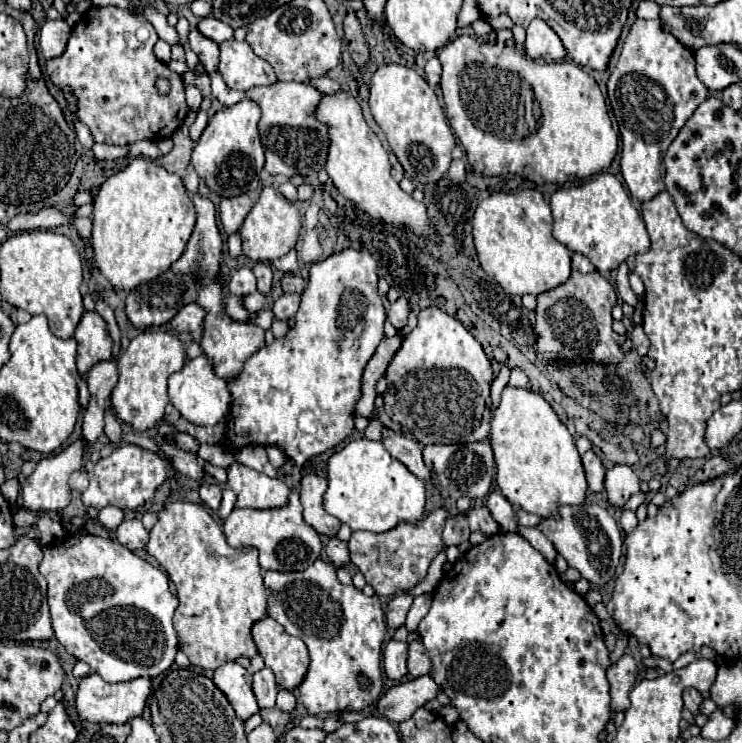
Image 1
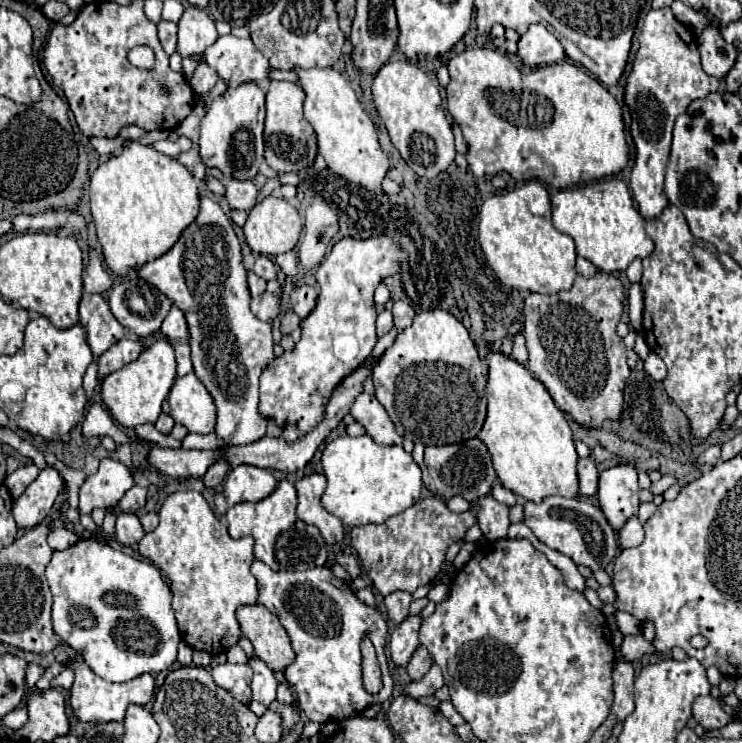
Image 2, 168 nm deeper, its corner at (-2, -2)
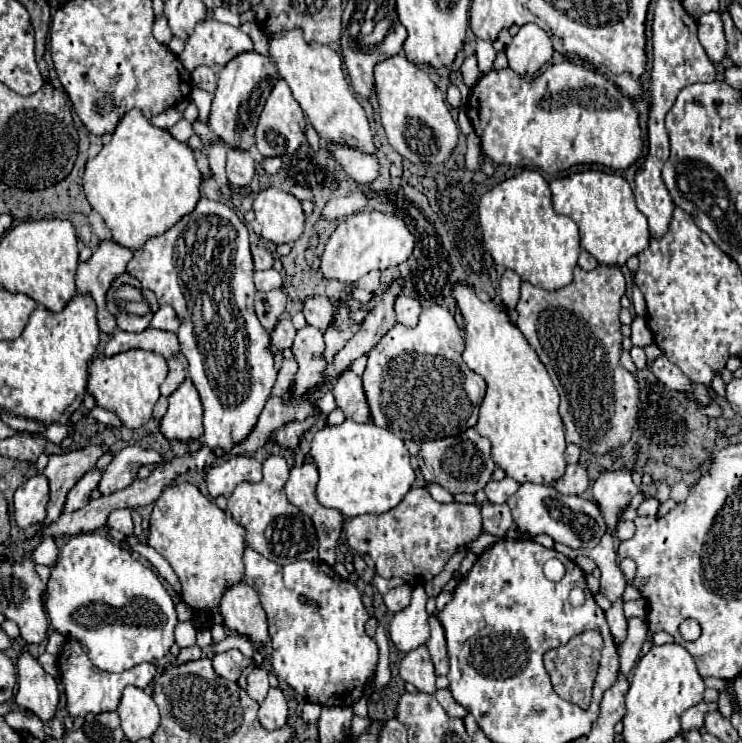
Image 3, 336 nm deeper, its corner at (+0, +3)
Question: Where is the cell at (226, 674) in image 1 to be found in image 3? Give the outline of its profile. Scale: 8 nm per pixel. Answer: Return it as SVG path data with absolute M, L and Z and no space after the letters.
M235 648L227 650L227 652L219 652L219 654L213 656L213 668L215 668L215 672L219 676L227 678L227 680L233 680L233 682L237 682L239 676L243 674L243 670L247 666L251 666L251 664L253 664L253 660L247 658L247 656L243 656Z

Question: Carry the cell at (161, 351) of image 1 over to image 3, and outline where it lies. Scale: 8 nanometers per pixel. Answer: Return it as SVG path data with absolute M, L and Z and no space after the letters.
M127 350L109 358L93 358L89 364L87 390L97 404L123 422L123 426L135 430L153 418L153 406L159 400L159 386L167 376L167 362L147 350Z

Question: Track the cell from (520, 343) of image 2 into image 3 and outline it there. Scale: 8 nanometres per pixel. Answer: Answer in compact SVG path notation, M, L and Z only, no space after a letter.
M505 270L501 276L501 300L511 314L511 320L515 320L515 304L519 300L519 288L521 288L521 278L513 270Z

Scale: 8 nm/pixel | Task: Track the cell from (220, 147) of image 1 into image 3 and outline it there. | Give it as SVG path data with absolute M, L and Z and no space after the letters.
M249 50L245 54L237 54L233 62L227 62L217 78L217 92L211 104L211 116L209 116L209 128L227 144L233 148L245 148L249 150L255 144L255 126L257 118L263 110L263 104L267 96L273 90L273 84L279 80L277 66L273 60L265 54L259 54L255 50Z

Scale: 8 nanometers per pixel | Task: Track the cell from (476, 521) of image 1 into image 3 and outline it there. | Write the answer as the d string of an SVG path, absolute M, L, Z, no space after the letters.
M505 476L505 478L499 480L499 482L497 482L497 480L489 480L483 490L485 490L487 498L489 498L493 504L505 504L507 498L517 492L517 488L519 488L519 482L515 482L513 478Z

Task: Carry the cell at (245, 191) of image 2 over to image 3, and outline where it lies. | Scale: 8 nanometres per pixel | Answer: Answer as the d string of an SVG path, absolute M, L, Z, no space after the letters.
M227 148L227 178L235 186L245 186L251 182L255 172L255 160L249 150Z

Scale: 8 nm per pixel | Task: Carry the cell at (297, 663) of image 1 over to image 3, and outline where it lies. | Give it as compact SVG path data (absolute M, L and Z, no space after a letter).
M239 582L225 590L219 602L219 614L229 630L249 636L255 646L269 642L265 610L259 604L257 592L247 582Z

